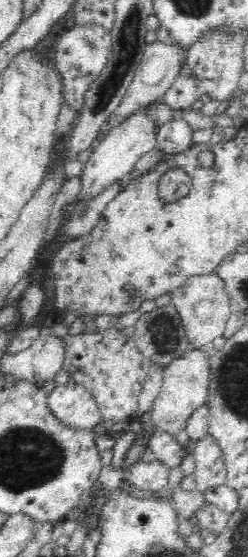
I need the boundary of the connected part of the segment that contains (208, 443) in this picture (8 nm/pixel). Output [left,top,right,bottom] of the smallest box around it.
[191,435,227,493]

